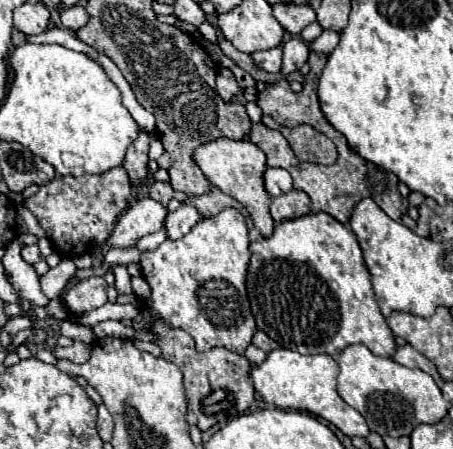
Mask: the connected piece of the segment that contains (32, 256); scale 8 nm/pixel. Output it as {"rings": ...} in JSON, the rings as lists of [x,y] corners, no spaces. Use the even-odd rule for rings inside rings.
{"rings":[[[27,245],[21,249],[21,257],[29,263],[29,265],[35,265],[39,259],[41,259],[41,253],[39,253],[39,247],[37,245]]]}

